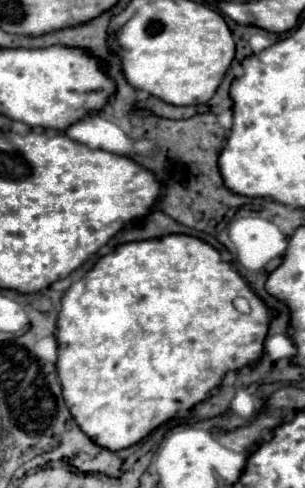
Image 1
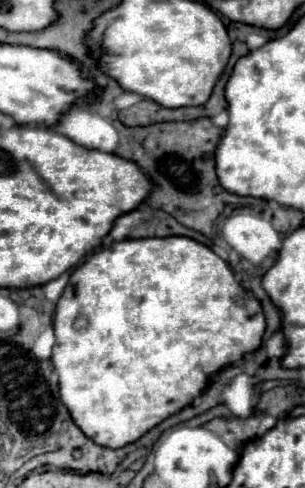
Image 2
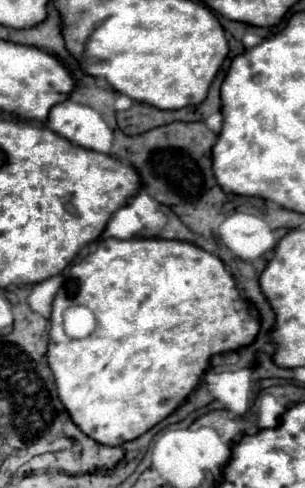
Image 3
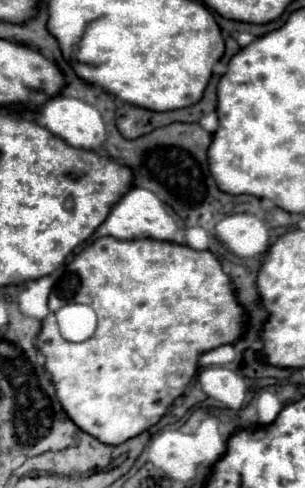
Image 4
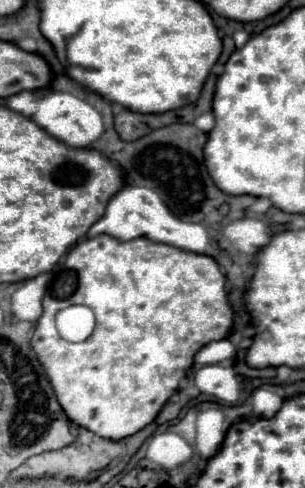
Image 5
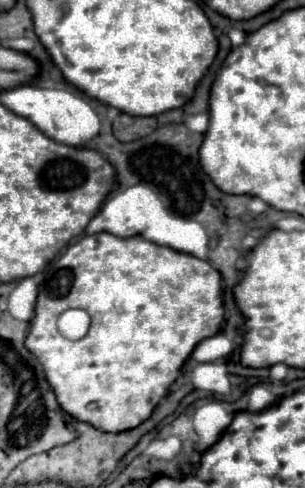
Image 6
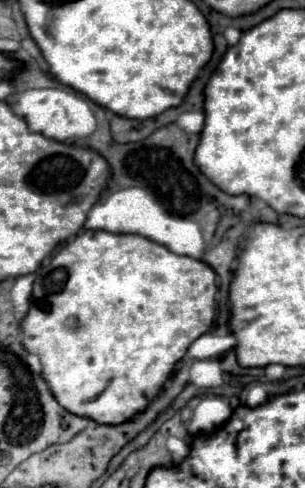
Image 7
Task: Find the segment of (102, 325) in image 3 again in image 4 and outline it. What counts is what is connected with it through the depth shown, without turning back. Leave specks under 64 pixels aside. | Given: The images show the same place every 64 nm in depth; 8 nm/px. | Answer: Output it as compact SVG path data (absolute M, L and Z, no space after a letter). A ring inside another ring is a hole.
M112 236L96 238L88 248L84 248L80 254L76 254L72 258L72 262L66 264L66 270L60 274L58 284L50 294L48 308L50 308L50 314L46 316L46 320L42 324L42 332L38 336L38 348L46 356L46 370L52 374L56 396L58 396L62 408L66 410L66 414L70 416L70 420L80 430L98 438L104 444L122 444L122 442L126 442L130 438L136 438L138 434L146 432L150 426L154 426L166 414L168 406L184 392L184 388L188 386L188 378L192 382L192 378L198 372L198 360L202 358L202 354L206 354L206 352L210 352L218 346L224 346L224 344L234 344L246 332L246 326L244 326L246 324L246 312L238 304L238 300L234 296L234 290L230 286L230 278L224 274L218 258L212 252L200 252L200 250L194 250L190 246L184 246L184 244L162 242L162 240L152 240L152 238L140 238L140 240L128 240L128 242L112 238ZM70 302L86 304L86 306L94 308L96 316L98 316L98 330L94 332L94 336L84 340L84 342L78 342L78 344L64 340L62 334L60 334L58 322L56 322L56 310L60 310L62 306L66 306Z

